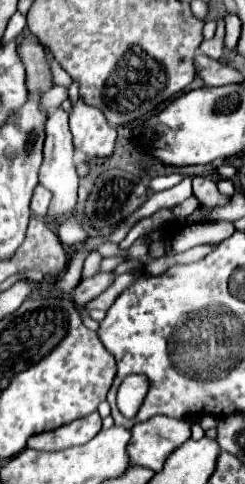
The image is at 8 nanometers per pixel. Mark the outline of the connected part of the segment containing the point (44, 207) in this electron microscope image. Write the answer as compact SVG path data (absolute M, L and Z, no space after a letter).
M34 189L34 195L32 195L32 203L30 203L30 209L34 211L34 215L38 217L44 217L46 211L48 211L48 205L50 205L50 199L52 199L52 193L48 189Z

